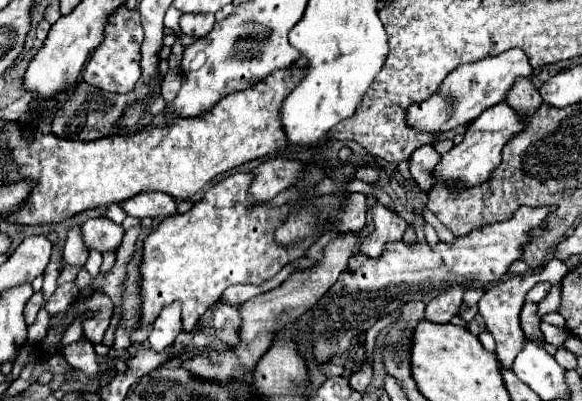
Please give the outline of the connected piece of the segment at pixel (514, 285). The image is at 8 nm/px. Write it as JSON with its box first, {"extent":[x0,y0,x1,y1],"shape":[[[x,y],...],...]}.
{"extent":[478,260,566,368],"shape":[[[552,260],[546,264],[546,268],[540,272],[540,274],[524,274],[524,276],[508,276],[508,280],[500,280],[498,286],[492,286],[484,292],[484,296],[480,298],[478,302],[478,312],[480,316],[484,318],[486,322],[486,330],[494,336],[496,340],[496,354],[498,354],[498,360],[510,368],[514,356],[522,350],[524,346],[524,332],[520,328],[520,310],[522,310],[522,304],[524,304],[524,298],[526,298],[526,292],[536,284],[536,282],[550,282],[550,284],[560,284],[562,278],[566,276],[566,268],[564,268],[564,262],[560,260]]]}

